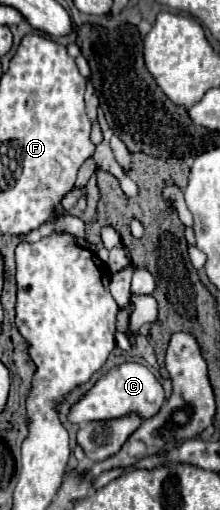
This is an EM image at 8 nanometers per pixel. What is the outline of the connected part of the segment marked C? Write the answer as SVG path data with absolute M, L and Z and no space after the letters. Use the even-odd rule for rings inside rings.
M124 363L120 367L114 367L110 373L106 373L88 393L86 397L72 407L70 421L72 423L88 423L88 421L102 421L102 419L118 419L130 413L140 415L142 419L154 417L162 405L164 405L164 389L160 381L140 363Z

